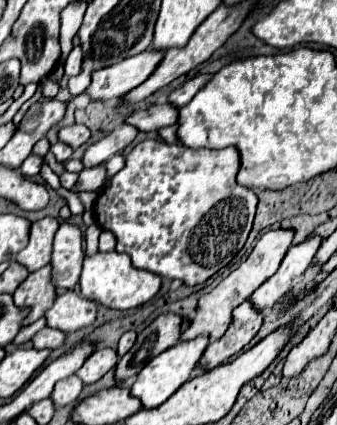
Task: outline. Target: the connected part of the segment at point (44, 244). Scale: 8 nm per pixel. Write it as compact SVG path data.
M44 217L44 219L32 223L28 245L22 251L18 251L16 261L22 267L26 267L30 273L48 265L50 255L52 255L52 239L54 239L56 229L58 229L58 221L52 217Z

